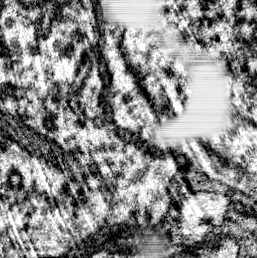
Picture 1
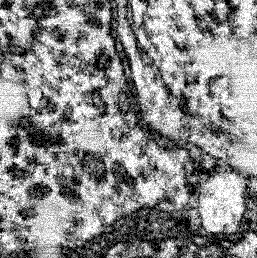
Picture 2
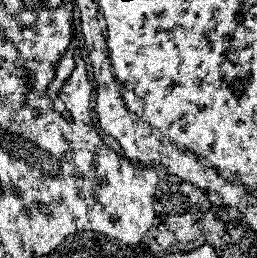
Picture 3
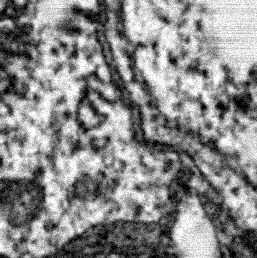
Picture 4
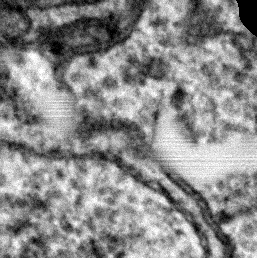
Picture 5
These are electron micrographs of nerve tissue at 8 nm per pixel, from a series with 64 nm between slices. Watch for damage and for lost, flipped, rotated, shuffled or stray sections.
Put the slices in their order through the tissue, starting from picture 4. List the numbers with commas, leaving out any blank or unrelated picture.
4, 5, 2, 1, 3

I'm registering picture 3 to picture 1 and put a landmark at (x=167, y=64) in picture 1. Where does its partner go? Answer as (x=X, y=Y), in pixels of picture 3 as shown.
(x=149, y=78)

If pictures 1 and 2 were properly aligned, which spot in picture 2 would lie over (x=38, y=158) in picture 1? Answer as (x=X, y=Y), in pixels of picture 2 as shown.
(x=47, y=152)

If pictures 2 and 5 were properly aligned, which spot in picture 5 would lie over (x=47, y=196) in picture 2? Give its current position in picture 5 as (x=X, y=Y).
(x=188, y=29)

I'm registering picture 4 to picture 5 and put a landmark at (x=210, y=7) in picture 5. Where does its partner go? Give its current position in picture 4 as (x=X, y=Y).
(x=3, y=212)

